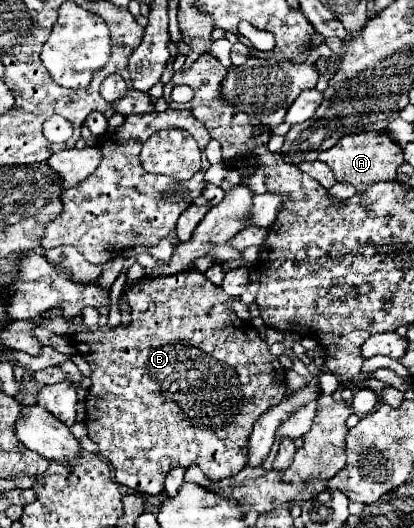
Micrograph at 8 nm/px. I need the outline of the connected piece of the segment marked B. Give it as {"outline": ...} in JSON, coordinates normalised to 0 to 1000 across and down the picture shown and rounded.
{"outline":[[[473,511],[435,515],[435,519],[425,519],[425,523],[396,523],[396,527],[348,527],[348,530],[333,530],[333,534],[324,534],[324,538],[319,538],[312,545],[300,547],[300,555],[290,563],[285,574],[287,580],[292,576],[295,563],[304,563],[309,572],[314,572],[314,598],[319,604],[319,614],[314,614],[314,617],[280,617],[280,621],[217,621],[217,625],[208,625],[208,629],[188,629],[188,633],[179,633],[179,636],[174,636],[174,648],[179,648],[179,655],[188,659],[193,674],[198,674],[198,678],[203,678],[203,682],[222,693],[222,701],[227,701],[227,708],[222,708],[222,735],[217,735],[217,742],[213,742],[213,761],[208,761],[208,777],[213,777],[213,792],[208,792],[213,826],[217,826],[217,833],[222,833],[222,837],[232,837],[242,864],[246,864],[251,871],[261,871],[261,875],[266,875],[266,883],[275,886],[275,905],[280,905],[280,913],[285,913],[285,917],[295,917],[295,920],[304,920],[304,924],[319,924],[319,928],[329,928],[329,932],[338,932],[338,936],[386,936],[386,932],[396,928],[396,905],[401,905],[401,898],[406,898],[415,886],[425,886],[425,883],[435,883],[435,886],[454,886],[454,883],[473,879],[473,883],[483,883],[483,886],[488,886],[488,894],[493,894],[507,909],[536,909],[536,905],[551,905],[551,902],[570,902],[570,894],[580,894],[580,890],[594,883],[594,879],[589,879],[589,871],[599,871],[599,826],[604,826],[604,818],[609,818],[614,799],[623,795],[623,788],[628,788],[633,780],[643,780],[647,773],[657,773],[662,765],[676,765],[676,761],[686,758],[686,746],[691,746],[691,727],[686,727],[686,720],[691,720],[691,701],[676,693],[671,678],[652,670],[652,655],[647,655],[647,652],[628,640],[628,633],[623,633],[609,617],[604,617],[604,610],[580,606],[565,591],[556,591],[556,587],[546,583],[546,568],[551,568],[551,561],[541,561],[541,553],[531,553],[531,545],[527,545],[527,542],[517,542],[512,534],[502,534],[502,530],[498,530],[498,523],[493,523],[493,519],[483,519],[483,515],[473,515]]]}

